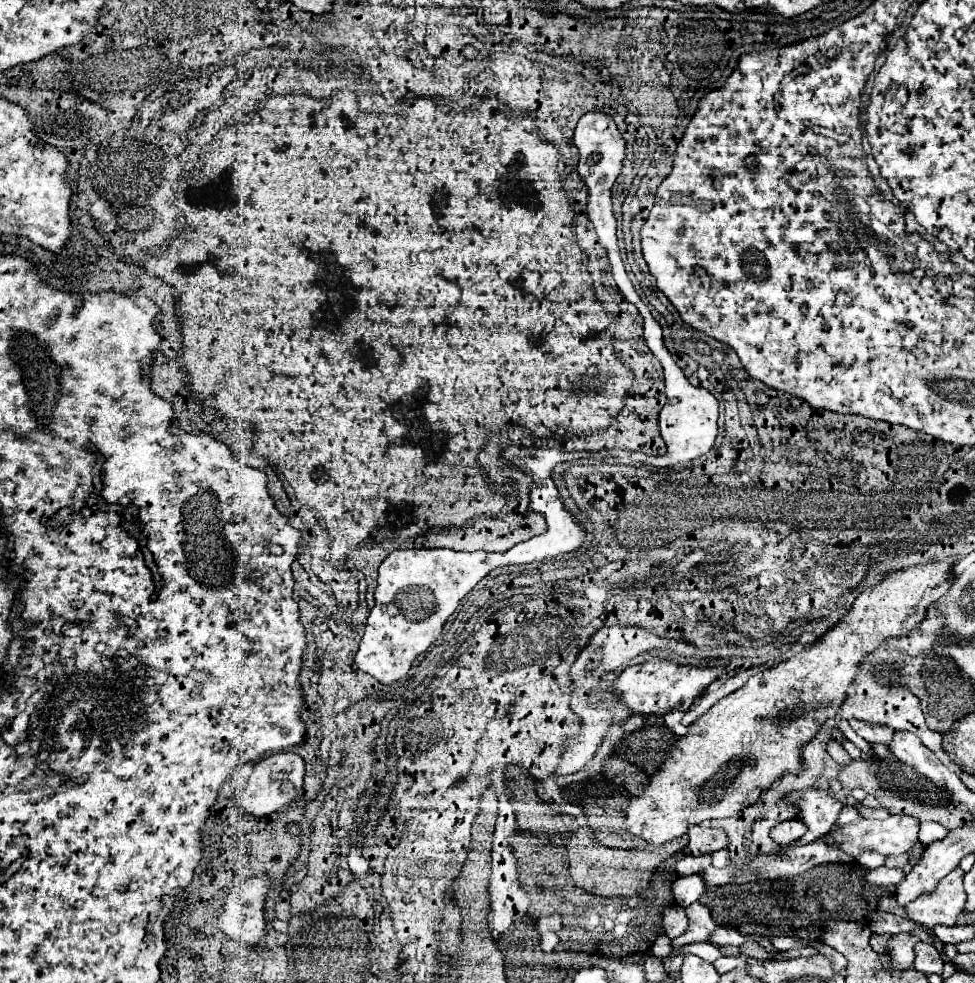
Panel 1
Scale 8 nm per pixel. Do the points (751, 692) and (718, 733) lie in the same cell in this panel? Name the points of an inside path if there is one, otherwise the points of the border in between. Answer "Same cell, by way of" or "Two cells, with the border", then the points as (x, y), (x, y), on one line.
Same cell, by way of (739, 715)

